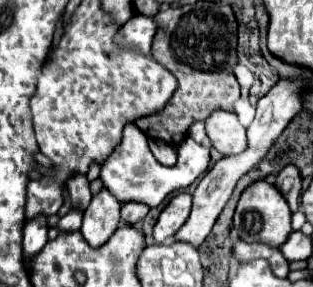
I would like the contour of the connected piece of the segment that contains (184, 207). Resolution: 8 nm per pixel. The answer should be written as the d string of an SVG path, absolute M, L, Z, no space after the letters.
M179 193L175 195L169 205L161 211L157 223L155 223L155 229L153 229L153 235L155 235L155 241L165 241L167 237L173 237L179 227L187 221L189 217L189 211L191 211L191 195L189 193Z

